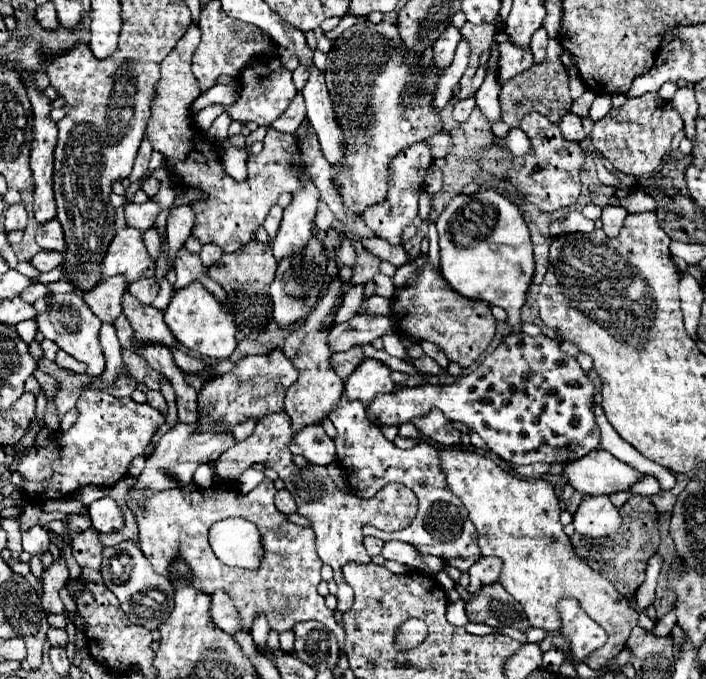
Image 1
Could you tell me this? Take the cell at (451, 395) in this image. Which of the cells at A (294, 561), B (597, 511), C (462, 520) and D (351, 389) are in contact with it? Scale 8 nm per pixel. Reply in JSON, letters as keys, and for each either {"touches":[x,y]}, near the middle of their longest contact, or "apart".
{"A":"apart","B":"apart","C":{"touches":[366,419]},"D":{"touches":[378,393]}}

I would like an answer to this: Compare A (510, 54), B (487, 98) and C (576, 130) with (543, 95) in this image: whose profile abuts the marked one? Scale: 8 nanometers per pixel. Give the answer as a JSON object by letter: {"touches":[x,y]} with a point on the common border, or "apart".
{"A":{"touches":[518,73]},"B":{"touches":[500,102]},"C":{"touches":[563,116]}}

